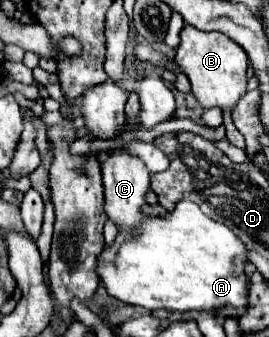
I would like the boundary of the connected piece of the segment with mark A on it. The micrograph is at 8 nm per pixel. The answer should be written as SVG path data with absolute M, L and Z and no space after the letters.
M180 200L174 212L166 218L146 218L142 236L138 240L116 238L112 248L102 252L102 282L110 296L120 302L142 306L146 310L172 310L172 312L210 312L216 316L240 318L248 312L248 276L244 272L248 250L244 242L224 224L202 214L198 204Z

